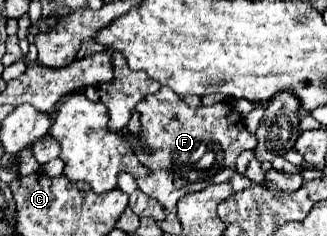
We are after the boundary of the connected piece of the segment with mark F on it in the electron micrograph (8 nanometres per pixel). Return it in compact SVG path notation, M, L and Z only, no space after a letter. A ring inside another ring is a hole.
M160 87L158 93L146 95L136 110L140 113L142 135L146 147L138 149L138 159L150 169L148 177L138 179L138 187L156 199L166 211L176 211L182 195L202 191L214 183L226 183L236 171L236 159L242 151L256 147L256 137L248 133L240 113L230 103L212 107L188 107L182 97L170 87ZM146 111L154 111L150 117Z

